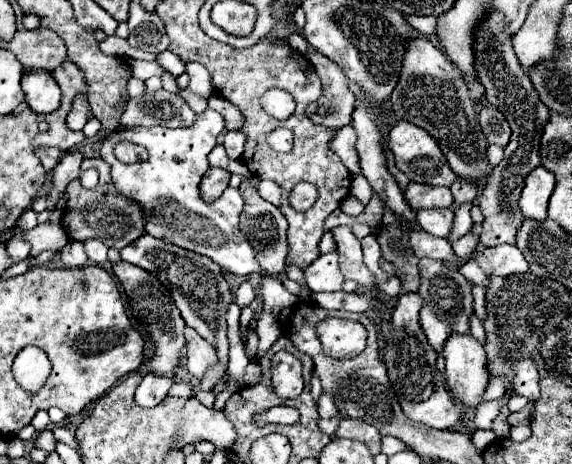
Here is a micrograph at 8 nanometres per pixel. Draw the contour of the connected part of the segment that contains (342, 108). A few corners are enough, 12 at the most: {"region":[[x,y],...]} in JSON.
{"region":[[309,52],[327,128],[349,126],[357,98],[329,58]]}

